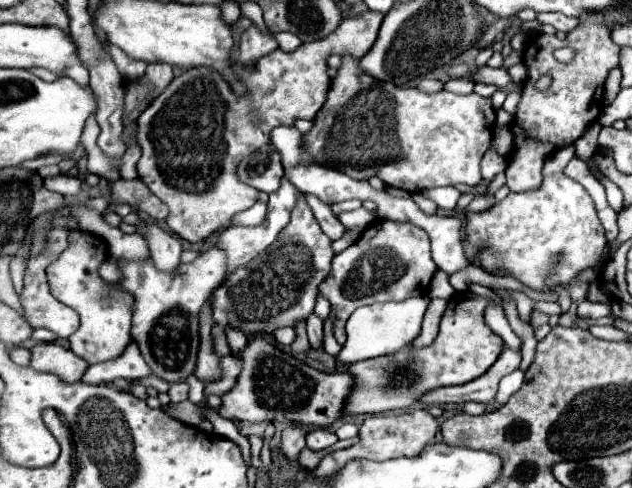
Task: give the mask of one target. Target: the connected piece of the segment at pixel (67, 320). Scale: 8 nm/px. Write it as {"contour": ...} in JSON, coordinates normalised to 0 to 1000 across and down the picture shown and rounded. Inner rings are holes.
{"contour":[[[81,469],[74,477],[74,502],[71,502],[68,518],[62,518],[59,527],[46,531],[46,543],[43,543],[43,555],[40,555],[40,584],[36,584],[36,596],[33,596],[33,609],[30,609],[33,613],[33,629],[36,629],[36,650],[43,654],[43,662],[52,666],[52,670],[78,674],[78,678],[90,682],[93,691],[109,691],[112,682],[119,682],[125,674],[122,641],[81,605],[78,580],[74,580],[74,564],[71,564],[71,551],[81,539],[87,539],[93,531],[93,523],[103,514],[103,506],[109,502],[106,482],[109,482],[106,469]]]}

